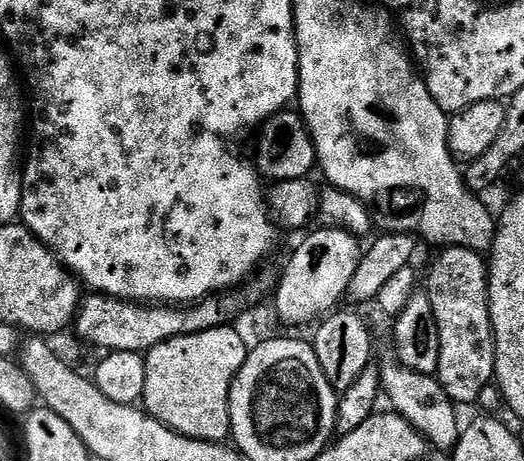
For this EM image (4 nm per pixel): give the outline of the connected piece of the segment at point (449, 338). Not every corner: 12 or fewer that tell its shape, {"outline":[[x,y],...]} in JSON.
{"outline":[[441,250],[428,273],[443,396],[474,404],[494,377],[488,267]]}

